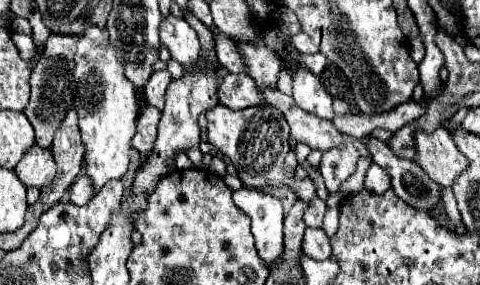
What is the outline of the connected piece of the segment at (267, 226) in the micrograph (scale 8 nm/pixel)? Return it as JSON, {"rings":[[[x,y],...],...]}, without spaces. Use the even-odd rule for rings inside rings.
{"rings":[[[241,187],[233,193],[235,205],[251,217],[251,231],[261,259],[271,267],[283,253],[283,207],[273,195]]]}

